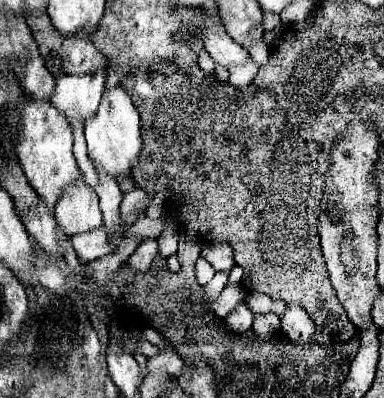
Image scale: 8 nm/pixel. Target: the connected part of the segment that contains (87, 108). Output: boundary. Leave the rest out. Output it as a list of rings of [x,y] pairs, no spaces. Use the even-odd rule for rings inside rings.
[[[106,72],[60,76],[56,80],[54,98],[50,98],[50,102],[68,120],[84,122],[98,110],[104,86],[106,86]]]

